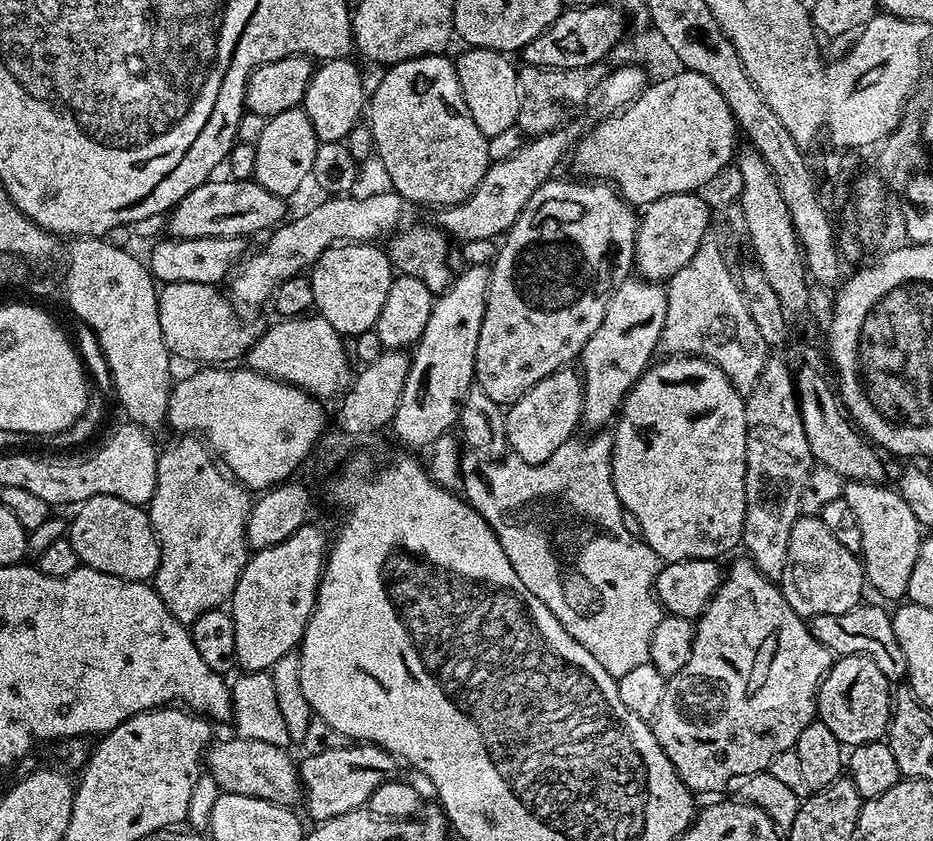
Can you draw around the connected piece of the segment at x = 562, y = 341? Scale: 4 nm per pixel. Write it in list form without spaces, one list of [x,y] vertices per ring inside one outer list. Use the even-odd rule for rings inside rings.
[[[550,178],[526,202],[522,214],[513,222],[499,245],[495,259],[491,261],[488,273],[488,297],[486,298],[486,314],[482,318],[482,330],[478,334],[478,350],[476,351],[475,387],[485,392],[486,396],[501,406],[514,403],[526,390],[530,390],[542,378],[554,374],[560,368],[567,368],[579,357],[580,351],[590,342],[594,330],[602,326],[602,314],[606,314],[608,300],[616,285],[633,271],[636,256],[636,226],[638,212],[633,205],[621,198],[620,193],[608,182],[585,182],[580,178],[572,180],[556,180]]]

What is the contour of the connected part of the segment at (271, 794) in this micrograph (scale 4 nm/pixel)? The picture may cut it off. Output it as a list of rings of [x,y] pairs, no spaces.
[[[220,740],[211,745],[206,752],[206,768],[218,782],[221,792],[242,794],[266,802],[292,806],[301,799],[300,774],[297,761],[291,760],[285,749],[267,742],[243,740]]]

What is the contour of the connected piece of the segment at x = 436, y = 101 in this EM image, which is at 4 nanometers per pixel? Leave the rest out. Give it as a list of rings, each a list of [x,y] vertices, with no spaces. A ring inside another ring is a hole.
[[[444,54],[419,56],[418,58],[410,58],[406,62],[398,62],[391,65],[385,71],[388,73],[384,77],[381,75],[376,81],[375,88],[371,89],[370,103],[366,108],[366,125],[372,133],[375,155],[379,156],[382,162],[385,163],[387,173],[390,174],[390,182],[395,192],[399,196],[403,196],[405,201],[411,203],[413,200],[416,204],[436,204],[435,206],[461,204],[466,198],[470,198],[470,194],[474,194],[478,182],[482,182],[482,178],[486,174],[490,163],[488,158],[488,137],[482,134],[482,130],[478,130],[474,118],[470,118],[470,110],[462,98],[462,86],[458,82],[455,63],[451,59],[447,60],[446,57],[447,55]]]

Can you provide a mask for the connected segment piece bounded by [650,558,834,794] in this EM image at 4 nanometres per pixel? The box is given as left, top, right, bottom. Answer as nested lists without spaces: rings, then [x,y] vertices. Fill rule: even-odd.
[[[748,558],[736,560],[729,568],[726,568],[720,582],[720,588],[695,621],[692,649],[690,656],[686,658],[686,664],[678,670],[678,674],[665,679],[662,702],[658,702],[658,710],[650,721],[652,733],[655,734],[657,742],[662,746],[666,758],[674,766],[676,776],[693,794],[716,792],[719,788],[726,787],[731,780],[737,779],[736,781],[739,781],[741,778],[765,771],[776,756],[784,751],[795,749],[798,734],[802,734],[802,730],[806,730],[806,726],[817,719],[816,694],[820,691],[820,684],[828,675],[828,670],[833,663],[834,653],[826,646],[822,646],[822,642],[818,642],[818,638],[814,638],[814,634],[810,634],[808,620],[799,616],[790,606],[790,602],[786,602],[786,598],[780,593],[777,581],[765,577],[756,568],[752,560]]]

